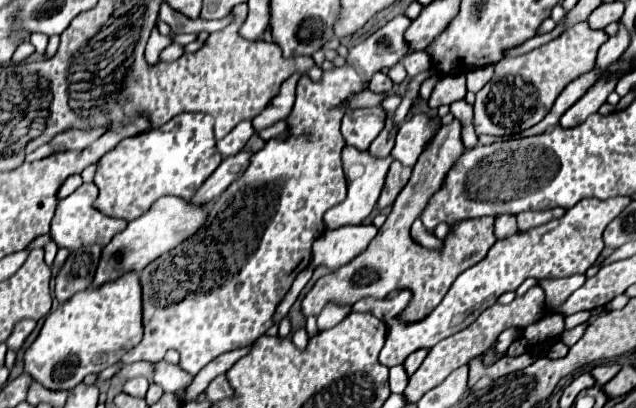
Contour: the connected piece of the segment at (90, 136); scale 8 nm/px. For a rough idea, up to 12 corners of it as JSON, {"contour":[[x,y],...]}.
{"contour":[[105,128],[65,130],[25,158],[43,159],[57,150],[83,150]]}

